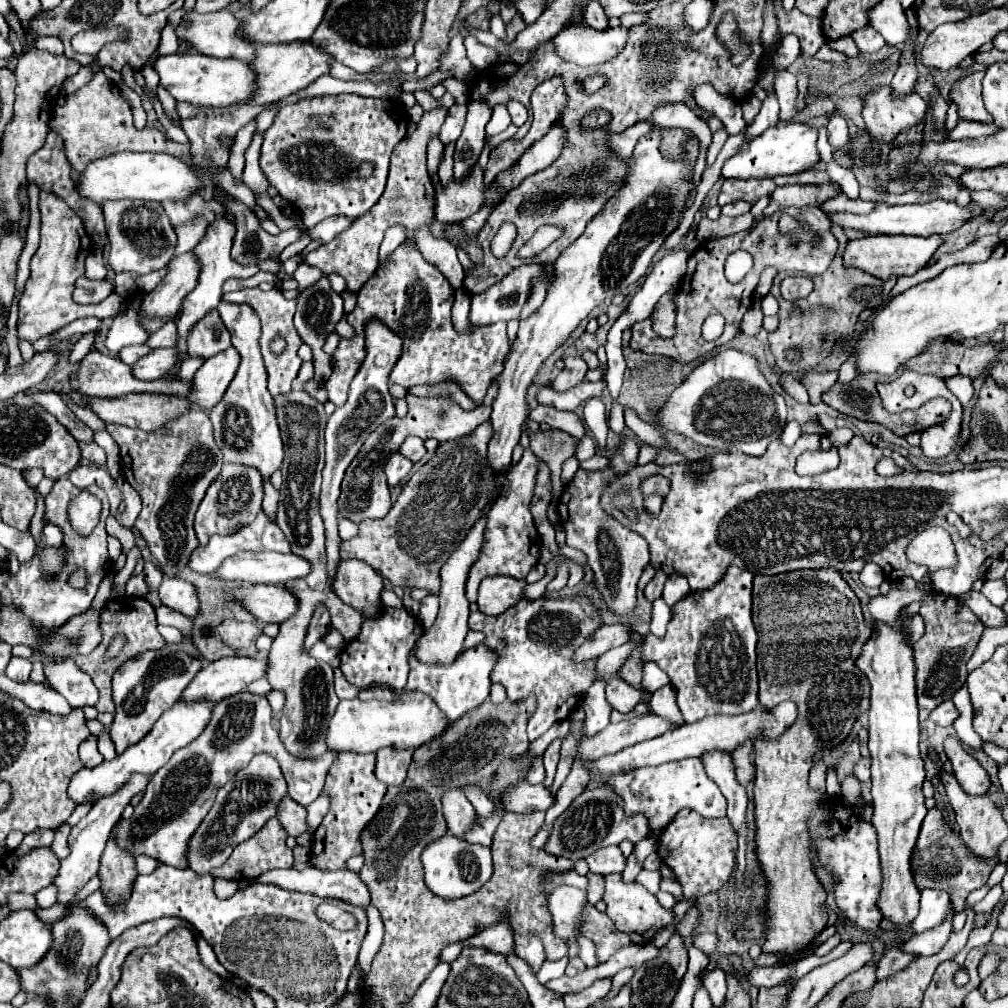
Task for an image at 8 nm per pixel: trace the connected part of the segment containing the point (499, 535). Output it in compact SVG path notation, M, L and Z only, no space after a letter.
M525 449L521 461L515 467L511 467L511 471L503 477L503 487L499 491L499 497L495 499L495 503L491 505L487 513L483 551L479 553L479 559L475 561L475 565L471 565L471 573L467 577L467 601L469 603L477 601L477 587L485 577L509 575L515 579L525 579L527 573L537 565L541 541L533 525L529 503L533 497L539 463L541 459L531 449Z

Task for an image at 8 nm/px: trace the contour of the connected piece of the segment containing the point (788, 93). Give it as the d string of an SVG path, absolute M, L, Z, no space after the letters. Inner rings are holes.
M777 71L777 99L779 99L779 105L781 105L781 113L779 113L779 119L783 123L791 121L799 109L795 107L797 105L797 77L791 73L791 71Z

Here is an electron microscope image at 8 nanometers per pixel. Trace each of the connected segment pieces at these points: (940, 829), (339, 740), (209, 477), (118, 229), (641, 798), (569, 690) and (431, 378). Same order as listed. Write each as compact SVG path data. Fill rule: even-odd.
M937 807L927 811L919 839L911 853L911 871L919 891L923 889L947 891L951 895L955 913L961 913L967 895L975 889L981 889L989 881L989 875L997 863L999 863L999 851L995 853L995 857L991 857L991 861L983 861L983 857L971 857L971 853L967 853L967 845L963 845L963 839L943 821L941 811Z
M407 693L399 701L341 700L329 721L325 743L329 751L375 753L381 747L419 747L447 729L449 721L425 693Z
M193 407L183 413L181 419L173 419L157 431L141 431L113 423L107 425L107 431L121 447L125 479L141 495L142 509L134 525L151 554L161 563L163 577L177 577L187 567L195 545L199 545L193 531L195 511L223 465L209 415Z
M107 201L107 203L103 203L103 213L105 213L105 229L109 235L109 243L111 243L109 265L113 267L115 273L129 271L133 275L145 275L145 273L167 267L167 263L173 257L177 235L173 231L173 225L167 219L163 207L157 201Z
M699 757L681 759L673 763L663 763L659 767L643 767L629 773L617 773L613 777L593 775L599 785L611 785L617 795L623 797L627 813L643 813L649 819L653 831L663 829L677 811L689 807L703 817L723 817L727 809L727 801L715 781L711 781L703 769L703 761Z
M537 599L537 601L519 601L511 609L507 609L499 617L483 615L481 611L475 611L469 615L469 629L483 631L485 645L497 653L497 663L491 671L493 683L501 683L507 689L507 695L511 701L527 699L529 695L537 697L537 709L531 713L527 723L529 741L535 741L541 737L553 723L565 719L583 699L583 693L593 685L595 681L595 661L587 663L573 663L571 657L575 649L587 641L587 637L599 627L599 611L587 601L587 599Z
M407 243L391 253L387 263L379 267L373 277L359 289L357 305L347 313L349 325L357 331L353 339L341 339L333 359L335 369L327 379L325 387L329 391L329 401L341 407L347 401L349 383L363 363L363 327L371 317L381 319L389 329L393 329L403 339L403 353L395 363L389 381L399 383L405 389L419 383L439 383L447 377L455 377L463 393L467 393L475 405L483 405L485 393L491 379L503 369L503 357L507 357L509 339L505 333L505 323L493 323L489 327L473 327L471 333L463 335L453 329L451 323L453 289L443 273L429 261L423 259L415 243Z

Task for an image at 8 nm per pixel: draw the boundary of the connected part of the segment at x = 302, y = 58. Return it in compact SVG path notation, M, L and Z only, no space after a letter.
M293 43L293 45L257 45L255 61L251 67L257 73L257 85L255 97L247 101L247 105L269 105L275 103L291 93L297 93L305 89L309 83L313 83L317 77L329 73L329 63L331 55L315 49L313 45L303 45L303 43Z

